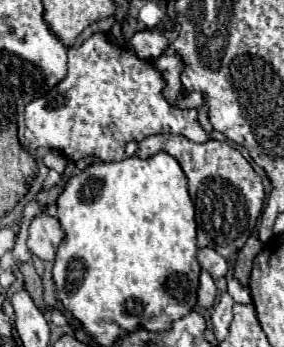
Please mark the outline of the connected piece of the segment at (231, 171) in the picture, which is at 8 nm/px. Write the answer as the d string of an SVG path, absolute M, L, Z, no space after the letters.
M151 135L139 143L139 157L151 157L157 151L167 151L175 157L189 179L189 195L195 203L197 219L197 247L211 247L223 255L231 265L239 249L253 235L255 223L263 209L263 183L249 161L227 141L209 139L207 143L193 143L183 135Z

